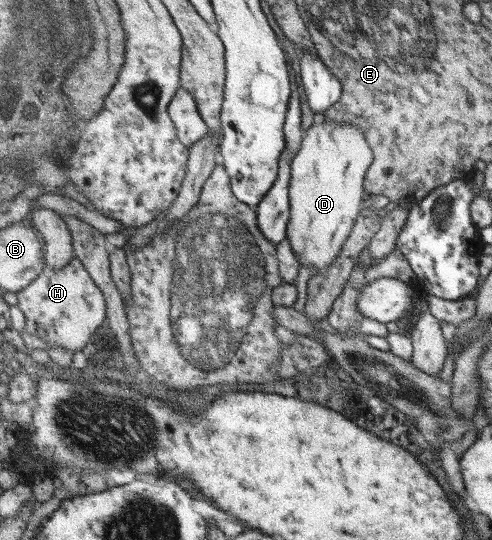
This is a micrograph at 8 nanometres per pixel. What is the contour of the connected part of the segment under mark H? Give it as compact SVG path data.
M78 257L58 270L46 266L40 277L17 294L17 306L26 314L27 324L21 334L25 345L32 349L63 347L72 353L83 350L107 319L108 303L104 291Z

